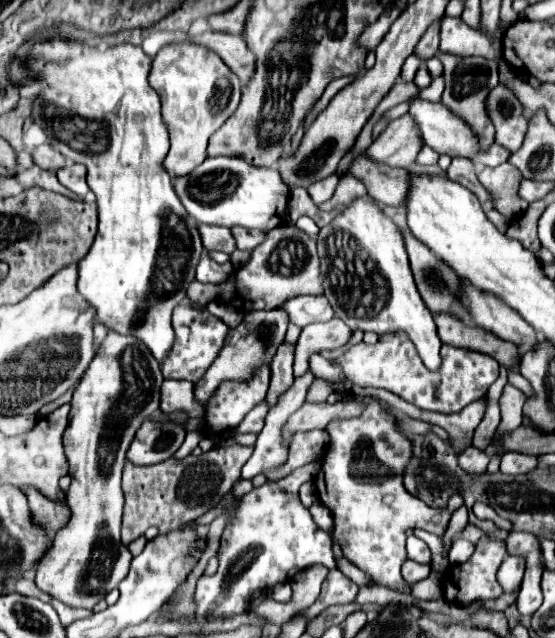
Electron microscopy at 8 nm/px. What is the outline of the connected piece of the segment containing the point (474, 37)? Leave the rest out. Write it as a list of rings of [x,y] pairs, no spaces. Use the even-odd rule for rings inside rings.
[[[446,16],[442,20],[440,30],[440,50],[456,56],[484,56],[486,60],[500,60],[502,58],[502,46],[492,40],[490,36],[484,36],[478,30],[472,30],[462,22],[462,18],[450,18]]]

